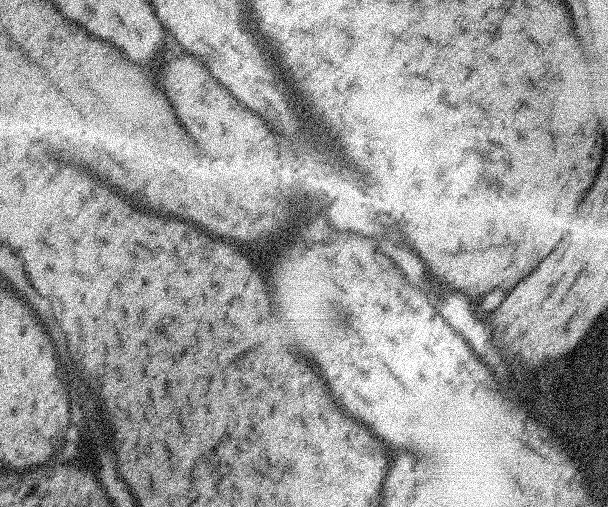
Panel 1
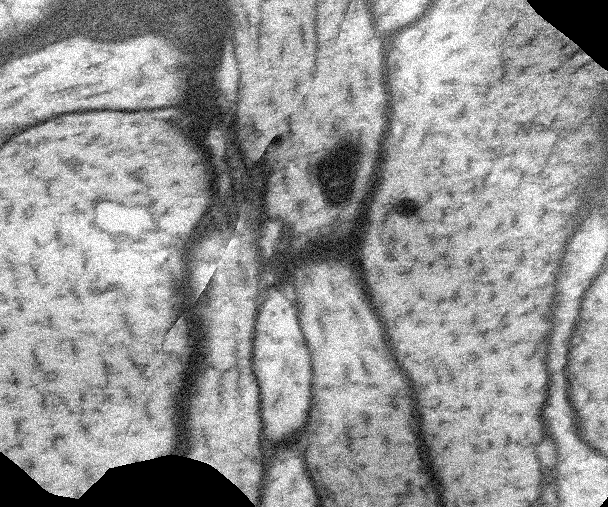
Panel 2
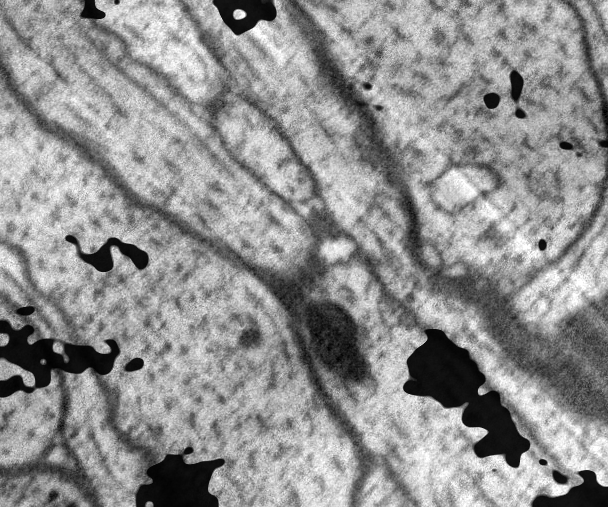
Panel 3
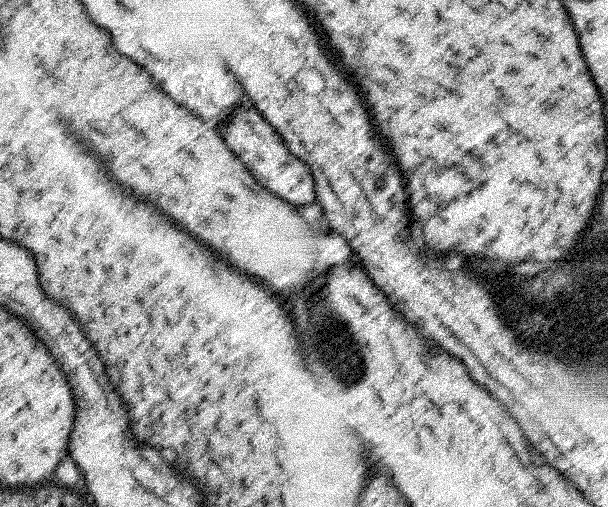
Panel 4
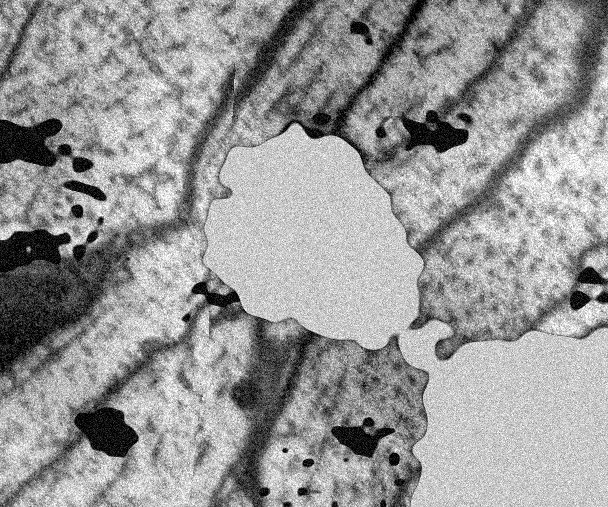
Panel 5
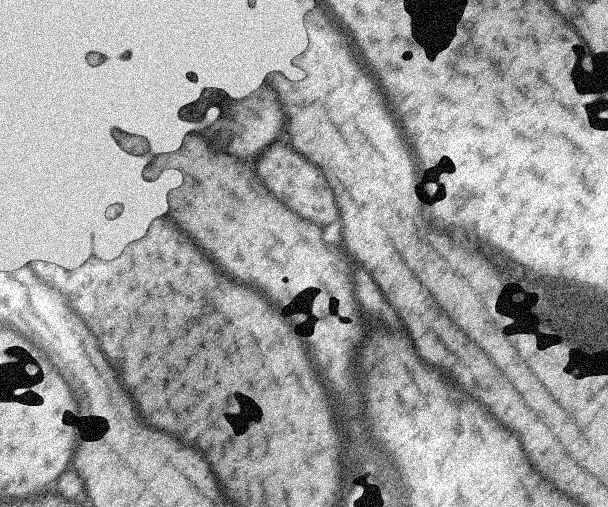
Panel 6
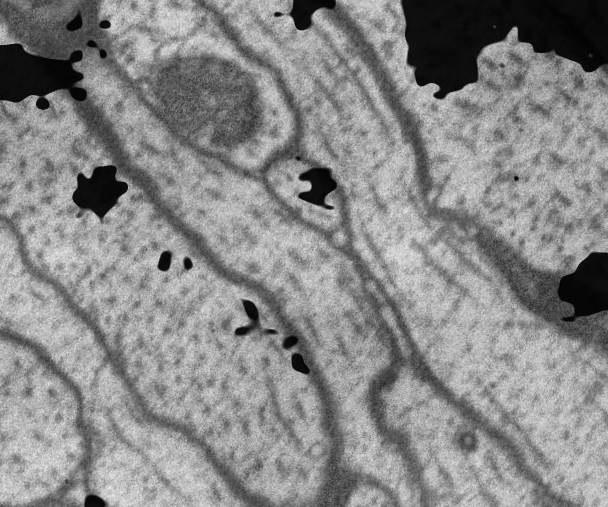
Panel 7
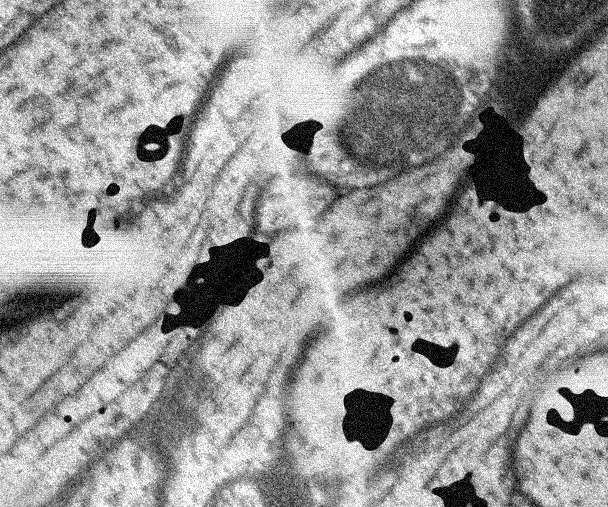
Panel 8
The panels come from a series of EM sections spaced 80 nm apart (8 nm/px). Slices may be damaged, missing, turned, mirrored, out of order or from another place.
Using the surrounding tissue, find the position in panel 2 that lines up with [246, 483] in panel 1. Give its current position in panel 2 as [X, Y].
[512, 112]

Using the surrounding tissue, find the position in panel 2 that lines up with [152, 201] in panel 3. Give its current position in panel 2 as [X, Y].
[399, 376]

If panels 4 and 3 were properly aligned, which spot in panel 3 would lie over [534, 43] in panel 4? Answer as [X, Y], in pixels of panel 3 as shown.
[541, 50]

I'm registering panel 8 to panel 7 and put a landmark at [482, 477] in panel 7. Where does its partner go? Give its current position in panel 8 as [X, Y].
[124, 470]

